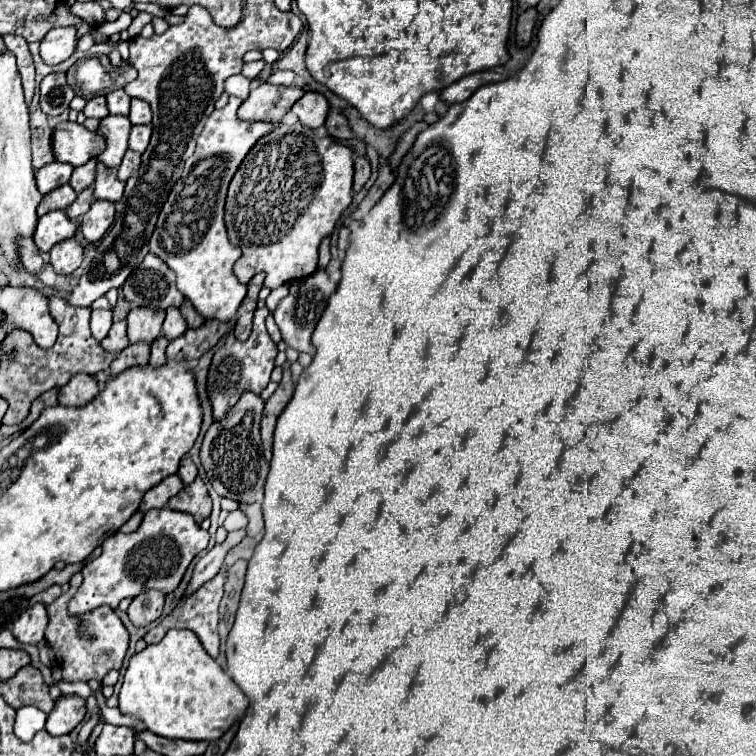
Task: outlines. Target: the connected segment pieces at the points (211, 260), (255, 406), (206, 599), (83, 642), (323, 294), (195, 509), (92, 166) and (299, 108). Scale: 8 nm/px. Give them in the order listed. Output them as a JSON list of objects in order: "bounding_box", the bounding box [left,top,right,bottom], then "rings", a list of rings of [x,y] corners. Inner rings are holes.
[{"bounding_box":[150,96,276,322],"rings":[[[230,96],[222,110],[210,114],[196,140],[196,150],[186,160],[184,172],[174,184],[150,238],[150,252],[176,272],[178,290],[190,298],[204,318],[218,318],[222,322],[236,316],[236,310],[246,296],[246,286],[240,284],[232,272],[234,262],[240,258],[240,248],[228,242],[224,228],[226,190],[252,146],[276,128],[272,122],[240,120],[236,116],[240,104],[240,98]]]},{"bounding_box":[200,392,268,504],"rings":[[[244,392],[242,398],[230,408],[230,412],[222,420],[216,420],[204,436],[200,450],[202,466],[212,488],[222,498],[232,498],[240,504],[252,504],[264,486],[264,480],[268,476],[268,462],[264,460],[260,440],[262,410],[264,400],[254,392]]]},{"bounding_box":[144,570,226,658],"rings":[[[220,570],[218,576],[212,578],[210,582],[206,582],[198,592],[194,592],[192,596],[180,600],[178,606],[174,608],[174,612],[168,614],[166,618],[162,618],[162,622],[144,636],[144,640],[148,644],[158,644],[168,630],[172,630],[172,628],[188,628],[194,634],[198,634],[204,650],[212,658],[218,658],[218,652],[220,652],[220,638],[218,638],[218,620],[220,620],[220,614],[218,614],[218,606],[220,606],[222,594],[224,594],[224,582],[226,582],[226,570]]]},{"bounding_box":[46,574,128,682],"rings":[[[74,574],[70,578],[68,592],[62,592],[52,604],[46,606],[48,610],[48,628],[46,628],[46,642],[56,654],[58,666],[62,666],[62,676],[66,682],[76,680],[102,680],[110,670],[120,670],[126,650],[128,650],[128,630],[116,616],[112,608],[96,608],[94,612],[82,616],[70,616],[66,610],[68,600],[74,596],[82,582],[82,574]],[[62,650],[62,654],[60,654]]]},{"bounding_box":[272,270,336,354],"rings":[[[316,270],[312,276],[308,276],[296,294],[288,294],[286,298],[282,298],[276,306],[276,310],[272,312],[280,332],[282,332],[282,340],[288,344],[288,348],[294,348],[296,352],[306,352],[306,354],[314,354],[314,346],[310,342],[310,336],[312,336],[312,330],[316,326],[316,322],[320,320],[324,308],[326,308],[326,302],[330,298],[330,294],[336,290],[336,284],[328,280],[328,274],[324,270]]]},{"bounding_box":[168,478,212,524],"rings":[[[196,478],[192,484],[184,486],[184,490],[180,494],[176,494],[168,506],[172,510],[180,510],[180,512],[188,512],[194,516],[194,520],[200,524],[202,520],[206,520],[212,512],[212,500],[208,496],[208,490],[204,486],[204,482],[200,478]]]},{"bounding_box":[68,160,96,192],"rings":[[[90,160],[90,162],[86,162],[84,166],[74,168],[68,184],[70,184],[76,192],[82,192],[82,188],[88,188],[90,184],[94,184],[94,178],[96,178],[96,160]]]},{"bounding_box":[292,92,328,130],"rings":[[[306,92],[294,106],[292,112],[300,118],[300,122],[312,130],[320,128],[328,116],[328,100],[318,92]]]}]

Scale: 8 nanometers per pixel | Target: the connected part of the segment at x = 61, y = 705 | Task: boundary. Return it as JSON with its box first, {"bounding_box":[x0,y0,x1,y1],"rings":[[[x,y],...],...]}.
{"bounding_box":[46,696,86,736],"rings":[[[60,696],[54,704],[54,710],[48,714],[46,732],[52,736],[70,734],[86,714],[86,700],[80,696]]]}

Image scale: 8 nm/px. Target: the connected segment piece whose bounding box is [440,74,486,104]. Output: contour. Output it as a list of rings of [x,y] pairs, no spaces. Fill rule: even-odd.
[[[468,74],[468,76],[456,80],[454,84],[450,84],[448,88],[444,88],[442,94],[440,94],[440,98],[442,98],[444,102],[448,102],[448,104],[464,102],[464,100],[468,100],[468,98],[474,94],[474,90],[476,90],[478,86],[482,86],[482,84],[486,84],[482,76]]]

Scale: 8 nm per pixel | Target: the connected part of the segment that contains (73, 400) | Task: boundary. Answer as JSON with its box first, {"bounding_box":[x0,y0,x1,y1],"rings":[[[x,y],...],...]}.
{"bounding_box":[58,374,98,406],"rings":[[[76,374],[70,378],[70,382],[60,388],[58,392],[58,404],[62,406],[84,406],[98,394],[98,384],[88,374]]]}

